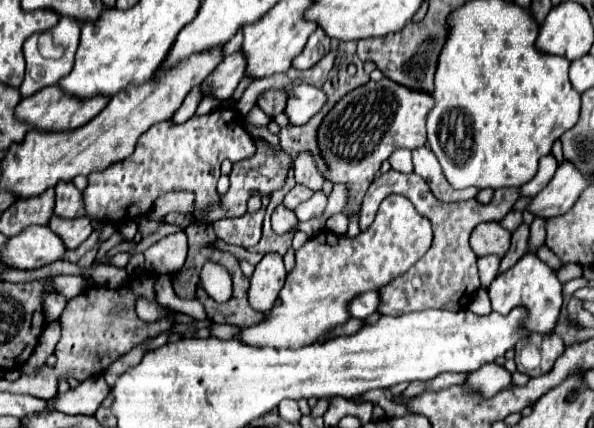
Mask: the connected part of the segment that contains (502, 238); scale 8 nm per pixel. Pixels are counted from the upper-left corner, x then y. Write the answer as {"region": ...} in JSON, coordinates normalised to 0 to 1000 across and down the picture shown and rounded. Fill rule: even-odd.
{"region":[[[815,519],[795,542],[791,575],[805,598],[833,593],[845,603],[859,579],[860,549],[838,519]]]}

